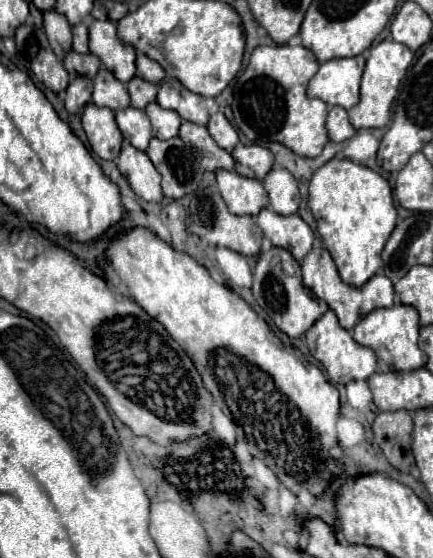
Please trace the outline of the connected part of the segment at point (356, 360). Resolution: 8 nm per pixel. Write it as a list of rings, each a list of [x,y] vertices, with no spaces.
[[[327,310],[305,334],[309,352],[325,366],[333,384],[347,384],[349,380],[367,380],[369,374],[375,372],[377,356],[371,348],[361,346],[353,340],[353,336],[339,324],[333,310]]]

